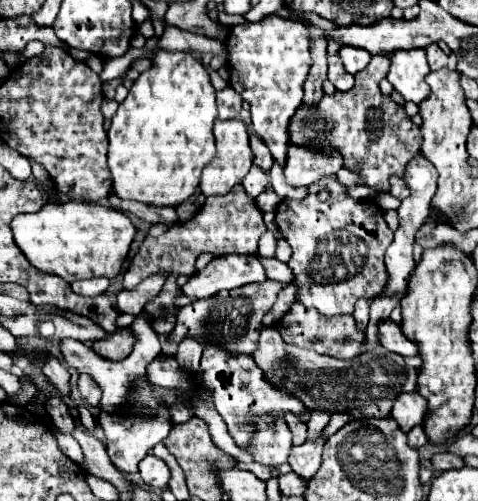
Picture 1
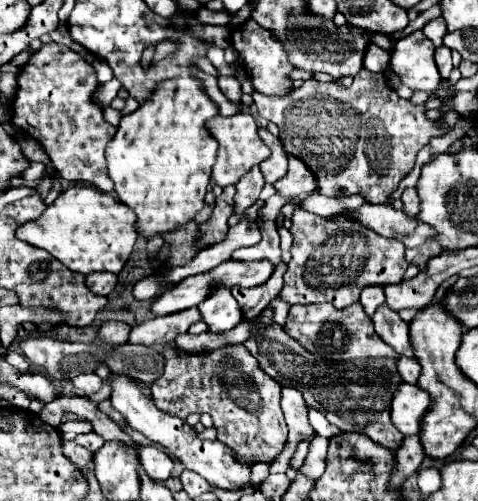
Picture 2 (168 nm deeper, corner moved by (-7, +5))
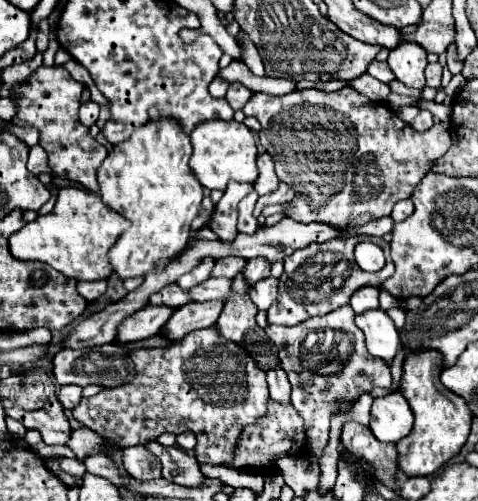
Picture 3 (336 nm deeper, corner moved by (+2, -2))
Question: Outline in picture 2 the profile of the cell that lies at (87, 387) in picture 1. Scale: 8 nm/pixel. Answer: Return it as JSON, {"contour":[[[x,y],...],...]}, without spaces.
{"contour":[[[81,374],[73,378],[73,384],[81,396],[89,396],[93,392],[99,392],[103,380],[97,374]]]}

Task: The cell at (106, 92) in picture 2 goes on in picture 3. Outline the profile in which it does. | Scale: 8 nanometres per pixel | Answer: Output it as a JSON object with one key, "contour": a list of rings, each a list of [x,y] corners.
{"contour":[[[86,101],[80,107],[80,123],[84,127],[92,127],[96,123],[96,119],[98,119],[98,111],[100,111],[100,107],[94,101]]]}

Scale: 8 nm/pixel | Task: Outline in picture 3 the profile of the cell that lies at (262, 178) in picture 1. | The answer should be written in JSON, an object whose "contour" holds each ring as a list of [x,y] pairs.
{"contour":[[[230,183],[224,191],[222,199],[216,203],[216,211],[210,223],[210,229],[216,233],[220,241],[234,241],[238,235],[236,229],[236,215],[238,215],[238,203],[240,199],[250,193],[252,185],[248,183]]]}

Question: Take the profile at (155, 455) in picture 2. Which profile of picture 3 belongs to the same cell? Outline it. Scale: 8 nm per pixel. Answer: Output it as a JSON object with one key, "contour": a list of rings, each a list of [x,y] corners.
{"contour":[[[144,445],[122,449],[122,463],[124,469],[138,481],[160,477],[160,461]]]}

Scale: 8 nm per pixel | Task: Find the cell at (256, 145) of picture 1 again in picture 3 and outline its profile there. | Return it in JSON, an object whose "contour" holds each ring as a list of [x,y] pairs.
{"contour":[[[268,153],[260,155],[258,157],[258,169],[260,169],[260,175],[254,183],[254,189],[258,191],[258,195],[266,195],[266,193],[272,193],[276,191],[278,187],[278,177],[276,177],[276,171],[274,171],[274,163],[272,163],[272,157]]]}

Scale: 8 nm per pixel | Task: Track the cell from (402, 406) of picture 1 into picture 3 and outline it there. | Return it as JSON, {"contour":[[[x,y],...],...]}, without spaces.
{"contour":[[[400,391],[374,399],[370,411],[370,431],[382,443],[398,443],[412,431],[414,415]]]}

